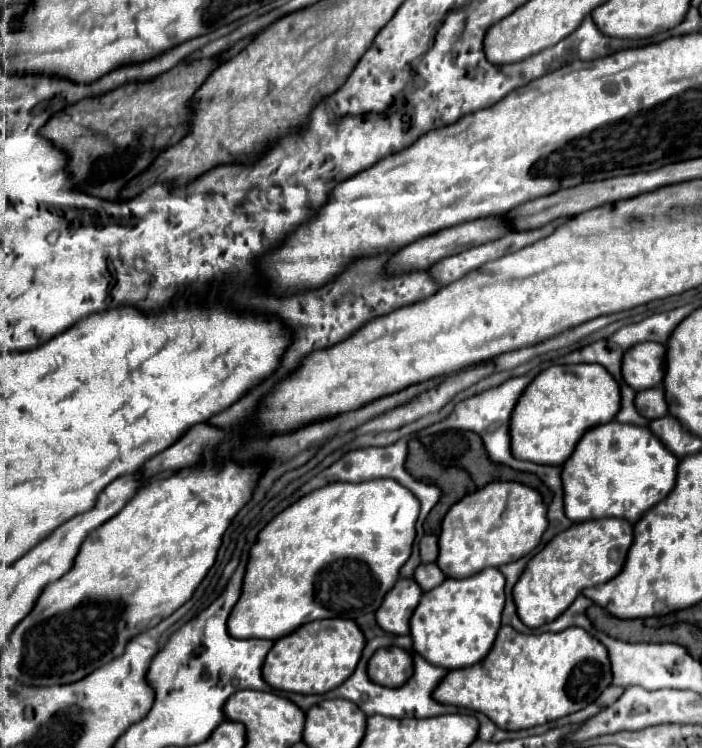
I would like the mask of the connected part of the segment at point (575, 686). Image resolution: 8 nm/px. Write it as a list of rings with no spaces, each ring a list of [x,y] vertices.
[[[505,625],[497,633],[489,657],[477,665],[449,671],[433,697],[445,705],[479,711],[499,729],[519,731],[585,709],[611,685],[611,679],[607,647],[585,629],[569,627],[561,633],[523,635]]]

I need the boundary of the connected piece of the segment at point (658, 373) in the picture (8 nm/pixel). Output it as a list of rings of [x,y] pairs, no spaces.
[[[641,343],[631,347],[623,357],[623,379],[635,391],[645,391],[663,383],[663,357],[667,349],[657,343]]]

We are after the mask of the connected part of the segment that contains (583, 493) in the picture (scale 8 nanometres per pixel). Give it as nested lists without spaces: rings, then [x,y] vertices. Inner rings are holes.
[[[611,421],[581,437],[573,457],[563,465],[565,513],[581,523],[601,517],[619,517],[637,523],[645,511],[665,499],[675,485],[679,459],[653,435],[649,427]]]

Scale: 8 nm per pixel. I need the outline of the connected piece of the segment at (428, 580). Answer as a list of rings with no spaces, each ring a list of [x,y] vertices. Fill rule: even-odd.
[[[421,563],[417,567],[417,573],[415,573],[415,581],[421,585],[423,591],[429,591],[429,589],[435,589],[437,585],[441,585],[447,577],[443,575],[443,571],[435,565],[435,563]]]

